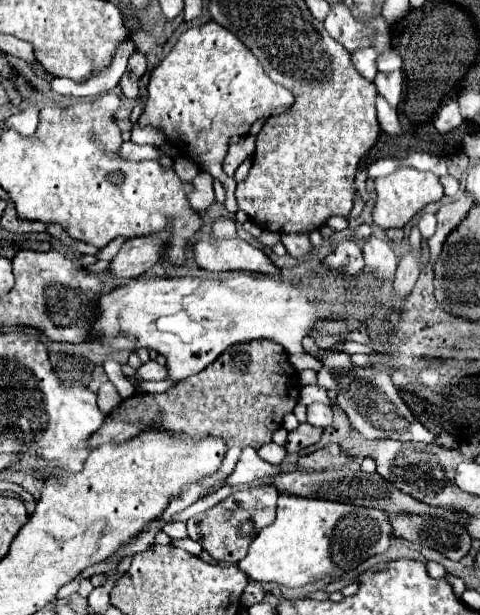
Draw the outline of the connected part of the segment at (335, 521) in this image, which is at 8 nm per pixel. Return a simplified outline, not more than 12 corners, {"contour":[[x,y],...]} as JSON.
{"contour":[[279,493],[237,565],[253,581],[339,579],[389,549],[387,513]]}

